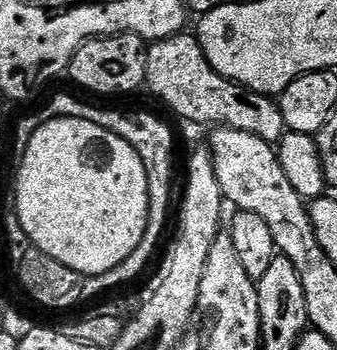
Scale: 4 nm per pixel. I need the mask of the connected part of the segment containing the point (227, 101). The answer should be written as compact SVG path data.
M190 32L174 33L172 37L166 37L154 42L147 51L147 80L146 88L152 89L173 112L187 121L196 121L199 125L208 127L220 127L236 129L237 131L249 132L259 136L270 143L277 143L282 139L285 132L283 116L279 110L279 102L274 96L266 93L258 93L252 89L246 89L238 85L236 81L226 81L221 74L214 69L205 59L205 51L199 46L198 36Z

